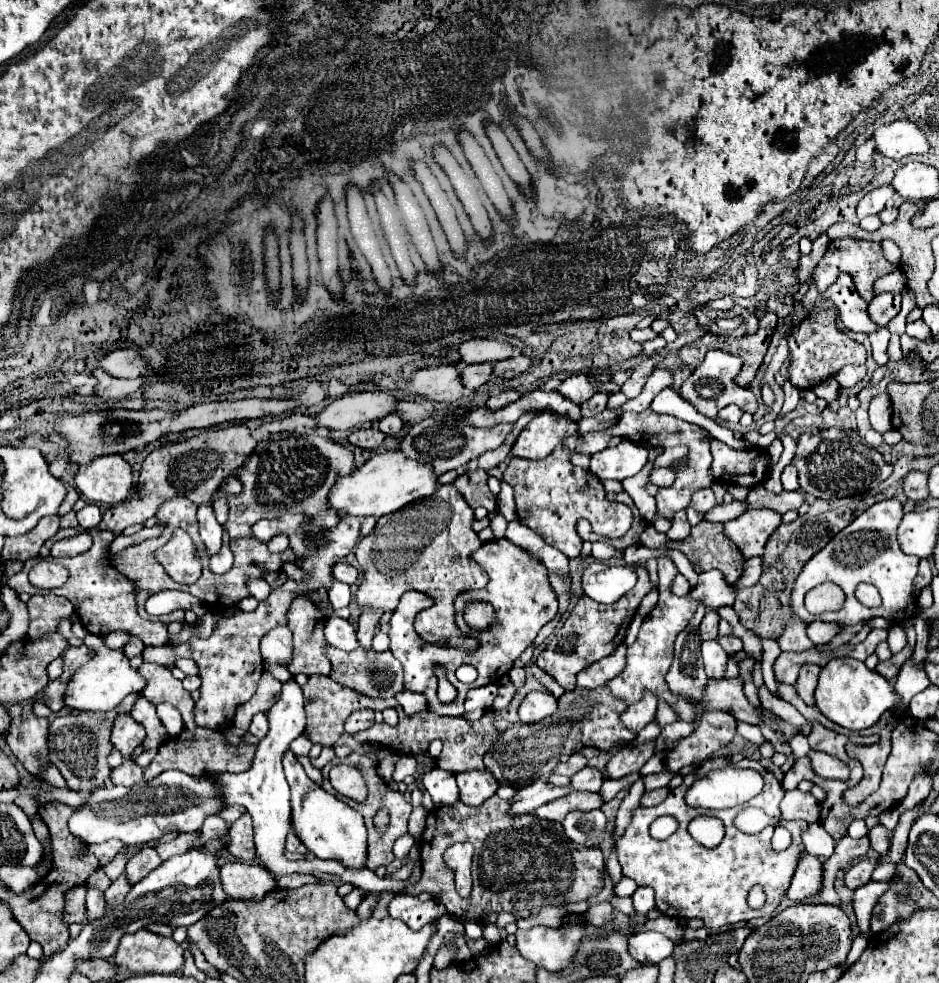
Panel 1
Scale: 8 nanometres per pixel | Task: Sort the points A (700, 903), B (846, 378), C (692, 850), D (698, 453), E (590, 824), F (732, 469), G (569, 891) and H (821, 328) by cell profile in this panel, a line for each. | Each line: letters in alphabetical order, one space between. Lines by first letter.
A C
B
D
E
F
G
H

